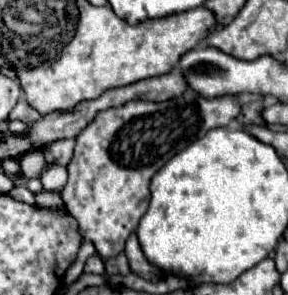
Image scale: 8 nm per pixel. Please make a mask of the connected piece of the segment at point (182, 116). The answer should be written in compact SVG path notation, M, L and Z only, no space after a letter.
M193 90L167 102L135 100L99 112L77 136L75 154L67 166L69 182L61 192L65 208L77 220L83 240L93 242L97 254L103 258L121 254L127 236L147 212L153 174L177 152L203 138L207 130L227 126L239 112L237 96L203 98Z

